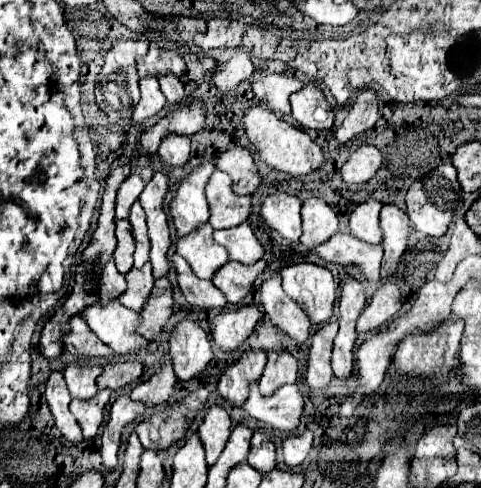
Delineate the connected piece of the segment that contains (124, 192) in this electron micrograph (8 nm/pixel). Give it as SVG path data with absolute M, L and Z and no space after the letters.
M134 167L132 175L120 185L118 197L116 197L116 217L118 219L128 219L130 215L130 205L140 197L142 189L150 181L154 171L150 167Z

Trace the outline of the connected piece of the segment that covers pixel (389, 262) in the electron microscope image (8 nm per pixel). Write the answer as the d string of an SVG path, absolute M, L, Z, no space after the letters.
M384 205L380 211L380 227L384 233L384 239L382 239L384 259L382 259L380 275L390 277L396 273L398 263L400 263L400 259L408 247L410 219L396 205Z

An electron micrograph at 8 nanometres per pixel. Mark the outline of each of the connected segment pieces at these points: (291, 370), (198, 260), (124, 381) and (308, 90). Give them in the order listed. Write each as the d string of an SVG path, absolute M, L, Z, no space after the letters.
M286 351L268 353L266 369L258 383L262 397L270 397L270 393L274 393L274 389L278 389L286 383L296 383L296 377L298 377L298 363L290 353L286 353Z
M206 223L198 231L176 241L176 253L182 255L202 279L212 279L216 269L230 261L226 249L212 239L212 231L212 225Z
M126 361L126 363L114 363L106 365L104 373L98 377L98 387L100 389L122 389L130 383L136 383L142 377L142 363L140 361Z
M304 85L298 93L290 97L290 105L292 105L292 117L304 129L322 131L334 125L334 113L324 93L316 85Z

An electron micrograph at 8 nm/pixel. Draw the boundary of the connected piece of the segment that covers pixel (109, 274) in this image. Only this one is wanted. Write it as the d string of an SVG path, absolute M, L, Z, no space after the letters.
M114 261L102 267L102 273L98 277L98 291L100 291L100 303L106 303L110 299L118 299L126 291L124 275L116 269Z

